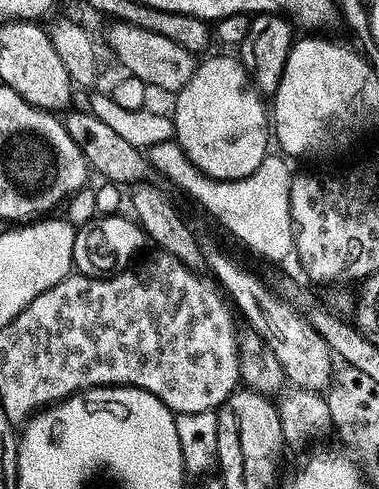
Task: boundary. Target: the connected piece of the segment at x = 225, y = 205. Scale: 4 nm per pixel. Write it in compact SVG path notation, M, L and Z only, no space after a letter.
M175 140L147 147L149 167L156 170L168 182L173 182L184 194L210 210L214 217L241 242L260 258L279 264L287 253L294 249L294 231L290 212L290 188L293 175L288 174L289 163L283 157L269 156L250 176L233 182L218 182L208 178L182 152Z

